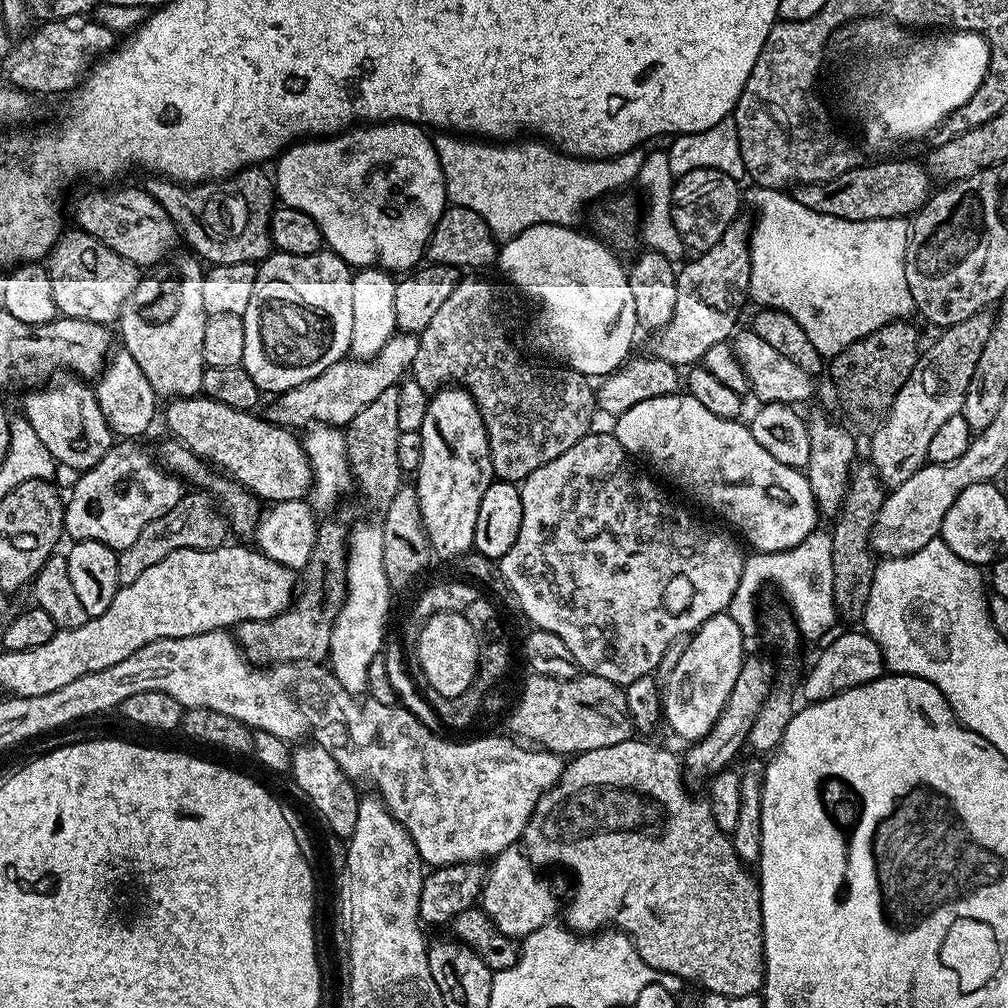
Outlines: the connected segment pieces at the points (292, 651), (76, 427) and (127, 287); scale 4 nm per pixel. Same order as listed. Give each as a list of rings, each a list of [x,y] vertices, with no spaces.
[[[332,572],[324,576],[324,581],[303,581],[298,592],[298,599],[292,607],[269,620],[247,620],[235,625],[236,643],[240,645],[245,656],[253,662],[265,665],[285,664],[286,662],[320,662],[330,651],[332,627],[340,607],[344,604],[346,584]]]
[[[79,378],[61,380],[64,381],[53,388],[44,386],[39,390],[25,391],[22,416],[30,422],[45,453],[49,457],[52,455],[58,463],[73,468],[73,473],[79,474],[98,466],[98,462],[106,458],[114,443],[114,435],[103,417],[95,391]]]
[[[79,230],[71,231],[61,235],[46,257],[57,313],[79,320],[115,325],[126,298],[134,294],[134,286],[138,286],[142,278],[141,269],[134,262],[122,258],[122,254],[114,254],[114,250],[110,250],[110,246],[98,238]]]

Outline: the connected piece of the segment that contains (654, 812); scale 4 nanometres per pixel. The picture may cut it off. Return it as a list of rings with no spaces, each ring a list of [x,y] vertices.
[[[633,738],[618,742],[618,746],[602,746],[602,750],[590,750],[573,755],[567,761],[560,781],[548,792],[540,795],[530,818],[524,827],[522,851],[528,860],[540,870],[544,868],[568,867],[576,875],[576,893],[568,904],[566,924],[574,932],[596,934],[611,926],[624,932],[632,940],[638,954],[652,968],[659,972],[669,972],[684,977],[685,981],[701,984],[705,993],[714,995],[757,995],[764,987],[764,931],[762,930],[762,906],[760,905],[760,885],[752,876],[743,860],[738,858],[729,833],[718,830],[714,814],[707,799],[693,794],[684,783],[684,769],[679,755],[667,752],[656,744],[648,744],[647,739]]]

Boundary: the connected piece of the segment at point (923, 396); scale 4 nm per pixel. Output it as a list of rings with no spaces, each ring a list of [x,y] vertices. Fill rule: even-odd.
[[[991,311],[976,312],[970,318],[943,329],[940,337],[918,356],[914,370],[910,370],[910,378],[906,378],[890,402],[888,417],[877,426],[868,444],[867,459],[885,489],[902,486],[910,474],[929,463],[930,441],[938,426],[959,416],[962,402],[966,402],[966,386],[970,386],[986,338],[990,338],[993,319]]]

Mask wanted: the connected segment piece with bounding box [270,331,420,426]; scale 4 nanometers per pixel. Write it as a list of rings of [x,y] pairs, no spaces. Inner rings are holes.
[[[397,331],[372,360],[351,358],[339,360],[334,366],[318,374],[318,378],[310,378],[310,382],[302,382],[302,386],[279,393],[275,397],[276,405],[270,413],[271,419],[281,426],[296,426],[292,424],[347,426],[354,418],[354,414],[370,406],[370,402],[374,402],[374,398],[378,398],[382,390],[395,388],[405,379],[414,362],[414,354],[418,354],[419,345],[419,335]]]

